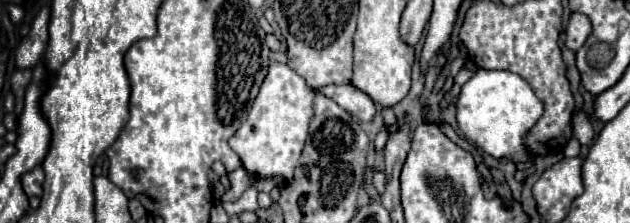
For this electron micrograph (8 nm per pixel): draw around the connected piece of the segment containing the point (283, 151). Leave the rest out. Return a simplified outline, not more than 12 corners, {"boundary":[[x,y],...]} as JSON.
{"boundary":[[271,62],[229,138],[247,172],[293,176],[313,88]]}

